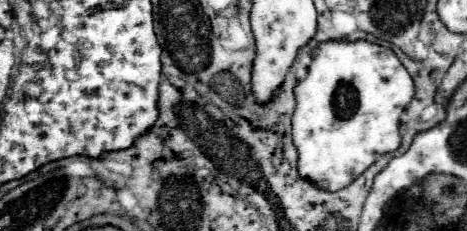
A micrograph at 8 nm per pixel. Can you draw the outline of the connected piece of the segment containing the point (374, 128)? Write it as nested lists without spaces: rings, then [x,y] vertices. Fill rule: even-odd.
[[[331,39],[319,43],[305,79],[297,81],[293,93],[297,101],[293,113],[293,143],[299,151],[299,175],[303,179],[323,179],[323,189],[339,191],[373,165],[377,155],[399,149],[401,113],[413,99],[415,87],[411,75],[389,47],[363,39]]]

